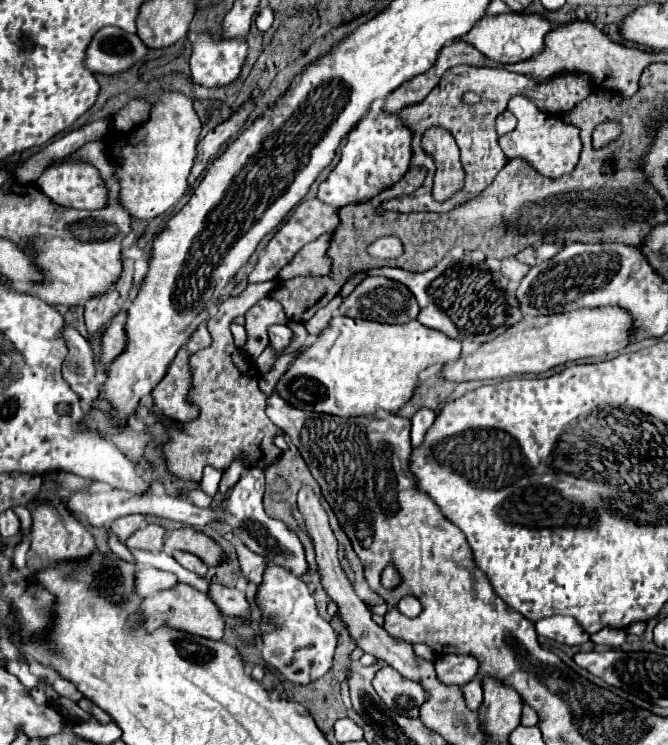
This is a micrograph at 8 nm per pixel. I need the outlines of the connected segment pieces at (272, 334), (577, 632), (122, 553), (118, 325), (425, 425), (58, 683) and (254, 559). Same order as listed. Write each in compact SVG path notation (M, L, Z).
M273 324L269 328L269 340L271 340L275 350L283 352L293 340L293 330L289 326L285 326L285 324Z
M551 616L545 620L539 620L535 624L537 634L539 636L547 636L551 640L557 640L559 644L567 644L567 646L579 646L589 642L589 634L581 628L581 624L577 624L577 620L573 618L565 618L565 616Z
M107 530L107 534L109 534L109 538L107 538L109 548L111 548L121 560L133 560L133 558L131 558L131 552L127 552L127 546L125 546L117 536L113 536L111 530Z
M125 312L117 314L111 320L109 328L103 332L103 356L101 356L101 364L109 364L121 352L125 352L125 318L127 318Z
M421 408L415 416L413 416L413 428L411 428L411 442L413 446L421 446L421 440L425 438L425 432L431 428L433 424L433 412L427 408Z
M57 678L57 680L53 682L53 690L57 692L57 696L69 698L69 700L73 700L73 702L79 702L79 700L83 698L81 692L79 692L71 682L67 682L67 680L63 680L63 678Z
M243 542L237 544L237 558L239 558L239 564L241 564L241 572L247 580L247 584L251 586L257 586L261 582L261 576L263 576L263 568L265 568L265 560L263 556L251 552Z

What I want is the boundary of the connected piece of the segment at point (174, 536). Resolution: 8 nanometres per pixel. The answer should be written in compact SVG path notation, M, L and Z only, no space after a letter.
M177 528L173 532L167 532L165 536L165 550L185 550L195 556L199 556L207 566L219 566L227 556L221 550L221 546L205 536L203 532L195 532L193 528Z

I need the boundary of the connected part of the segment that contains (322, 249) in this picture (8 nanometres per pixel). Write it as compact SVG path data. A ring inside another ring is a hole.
M325 234L319 240L301 248L301 252L297 252L297 256L291 260L291 264L287 264L279 272L279 276L285 280L285 278L293 278L293 276L325 276L325 274L329 274L331 260L325 254L327 248L329 248L329 236Z

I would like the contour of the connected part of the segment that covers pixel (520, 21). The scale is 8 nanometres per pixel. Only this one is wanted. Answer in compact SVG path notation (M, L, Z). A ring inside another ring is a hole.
M505 12L505 14L487 14L481 22L473 26L473 32L461 36L461 40L473 44L481 54L497 62L521 62L543 50L545 34L551 30L549 22L541 14L525 12Z

